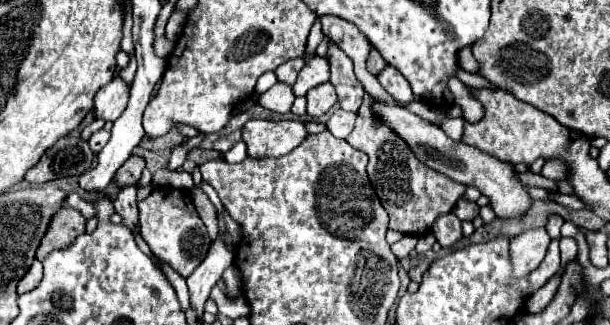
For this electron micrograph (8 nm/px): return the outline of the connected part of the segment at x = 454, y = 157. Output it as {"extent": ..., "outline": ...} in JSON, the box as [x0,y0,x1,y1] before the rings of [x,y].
{"extent":[371,98,533,220],"outline":[[[373,98],[371,112],[381,124],[387,124],[401,140],[405,140],[407,146],[413,150],[413,154],[423,164],[427,164],[431,170],[441,172],[463,186],[473,186],[483,196],[487,196],[489,206],[493,208],[497,218],[503,218],[503,220],[521,218],[529,210],[533,200],[527,192],[527,186],[521,184],[521,180],[517,180],[517,172],[513,170],[513,164],[503,162],[503,160],[495,160],[493,156],[487,156],[487,154],[479,152],[477,148],[471,148],[463,142],[453,142],[439,126],[425,122],[423,118],[415,116],[413,112],[409,112],[403,106],[381,102],[379,98]]]}

